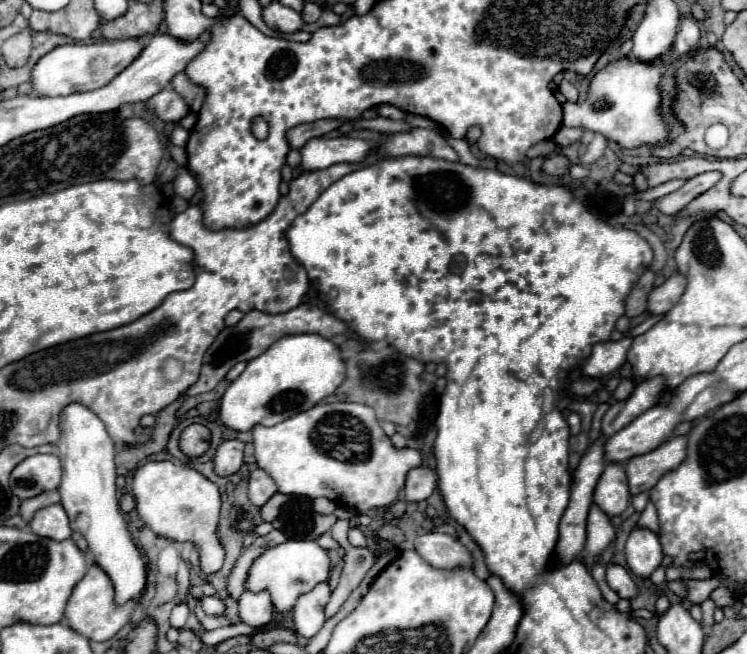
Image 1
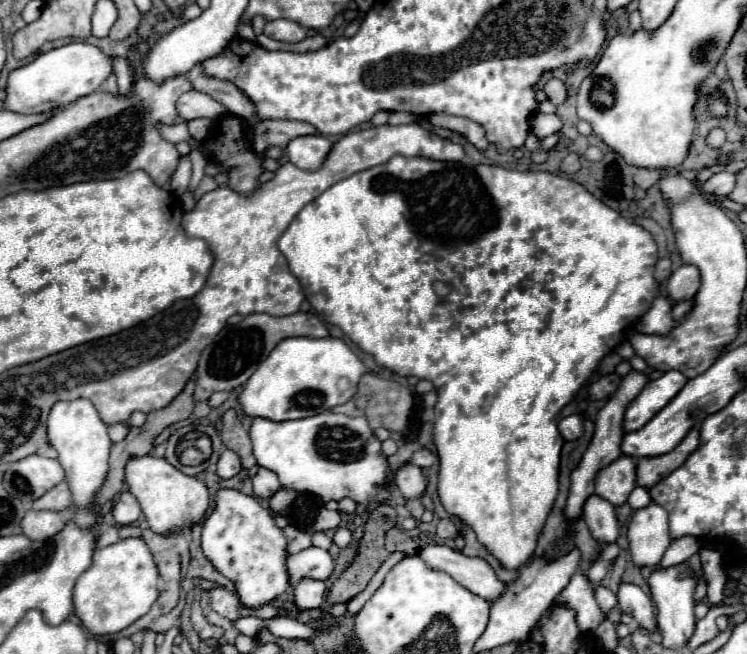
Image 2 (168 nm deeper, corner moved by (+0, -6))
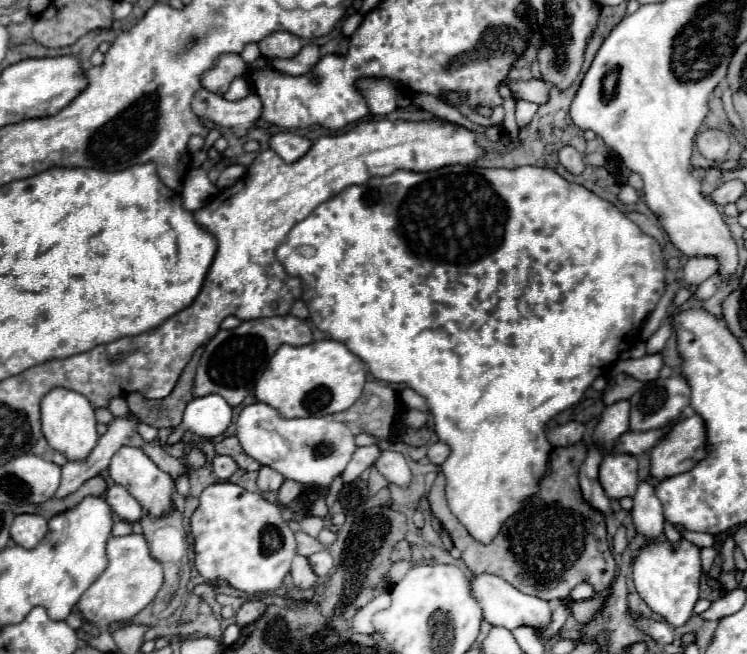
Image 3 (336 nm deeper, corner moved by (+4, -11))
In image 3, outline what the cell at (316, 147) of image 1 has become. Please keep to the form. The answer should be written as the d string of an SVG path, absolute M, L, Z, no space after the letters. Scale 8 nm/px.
M278 132L270 138L270 148L288 164L302 158L306 154L306 148L310 148L310 144L312 142L308 138L290 132Z

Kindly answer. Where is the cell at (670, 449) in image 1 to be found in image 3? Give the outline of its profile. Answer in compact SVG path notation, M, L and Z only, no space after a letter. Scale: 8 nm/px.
M700 414L678 420L650 450L650 476L670 478L692 470L708 456L706 426Z

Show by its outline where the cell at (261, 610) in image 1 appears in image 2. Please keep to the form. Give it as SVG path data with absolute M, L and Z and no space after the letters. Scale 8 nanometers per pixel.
M236 489L218 491L216 507L204 521L202 549L222 575L234 579L236 593L248 609L268 605L290 587L284 569L286 539L282 529L276 527L270 509L264 509L254 497L242 495Z

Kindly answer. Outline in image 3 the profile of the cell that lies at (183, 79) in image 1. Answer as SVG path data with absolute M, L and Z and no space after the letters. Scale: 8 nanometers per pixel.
M222 54L218 58L218 62L202 76L202 86L208 90L208 92L214 92L214 94L224 94L232 80L242 76L246 70L246 62L242 60L242 56L238 54Z

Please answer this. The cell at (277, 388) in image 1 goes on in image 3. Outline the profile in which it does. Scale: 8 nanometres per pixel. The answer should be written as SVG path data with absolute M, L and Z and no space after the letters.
M320 340L306 346L280 346L270 358L268 368L256 382L256 400L274 404L282 416L328 416L348 410L362 394L366 384L364 362L342 342Z

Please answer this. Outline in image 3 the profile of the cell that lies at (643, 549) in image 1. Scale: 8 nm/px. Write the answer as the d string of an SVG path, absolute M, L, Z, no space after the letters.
M648 478L638 484L638 492L634 496L632 520L634 520L634 528L642 532L648 540L662 536L664 530L662 502L656 498L654 484Z

